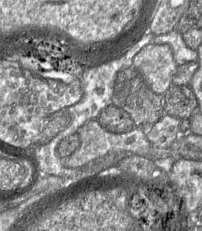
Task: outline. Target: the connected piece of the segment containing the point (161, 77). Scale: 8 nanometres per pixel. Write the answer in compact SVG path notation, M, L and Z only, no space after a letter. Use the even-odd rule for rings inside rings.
M150 43L135 55L133 67L154 93L163 95L172 85L178 64L170 45Z

